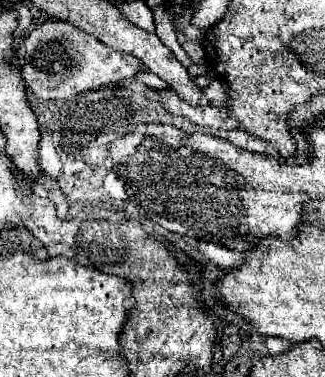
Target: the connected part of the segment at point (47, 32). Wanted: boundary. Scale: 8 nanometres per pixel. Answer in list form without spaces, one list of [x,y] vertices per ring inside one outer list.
[[[44,22],[36,26],[24,38],[24,50],[20,50],[20,74],[30,94],[40,102],[76,98],[76,94],[88,94],[88,90],[104,90],[106,86],[118,86],[122,80],[136,76],[142,62],[132,54],[114,50],[102,44],[98,38],[74,28],[68,22]]]

